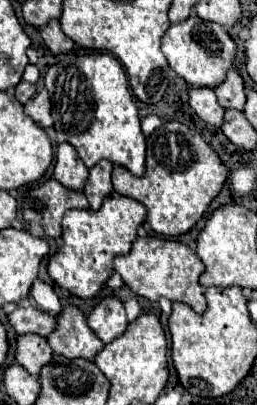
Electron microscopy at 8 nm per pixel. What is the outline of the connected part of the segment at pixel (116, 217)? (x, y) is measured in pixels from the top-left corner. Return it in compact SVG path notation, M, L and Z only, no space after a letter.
M119 193L103 199L101 209L69 209L63 215L63 245L49 257L49 277L63 289L83 299L95 297L113 273L113 257L125 255L137 239L137 227L145 221L145 207Z

